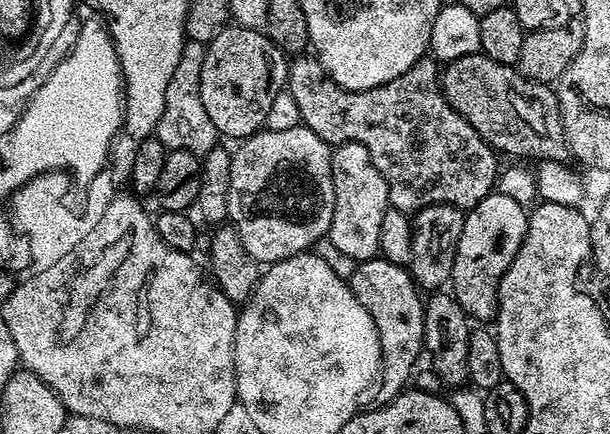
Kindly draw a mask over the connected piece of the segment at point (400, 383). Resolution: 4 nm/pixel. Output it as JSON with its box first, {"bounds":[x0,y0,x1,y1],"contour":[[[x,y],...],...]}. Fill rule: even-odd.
{"bounds":[347,258,425,406],"contour":[[[380,258],[360,261],[347,283],[353,289],[355,298],[363,306],[363,310],[371,314],[371,322],[375,322],[381,347],[379,383],[375,388],[376,403],[381,406],[389,404],[401,392],[406,391],[408,384],[405,383],[408,382],[417,359],[423,356],[425,310],[422,293],[402,265],[392,264]]]}

